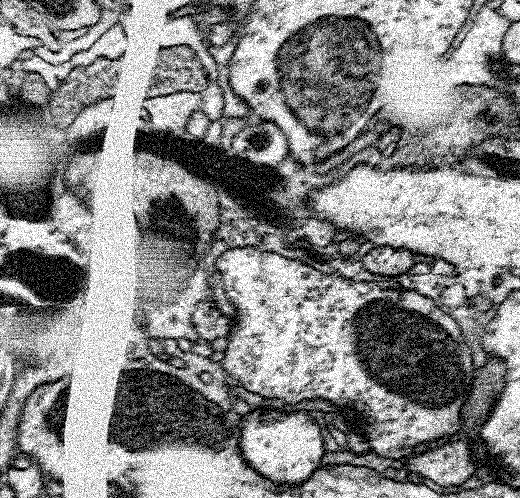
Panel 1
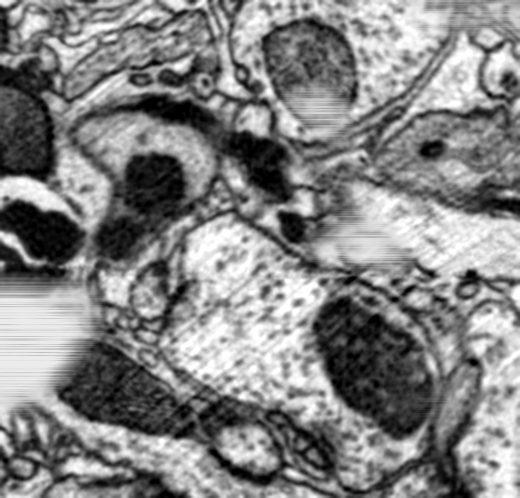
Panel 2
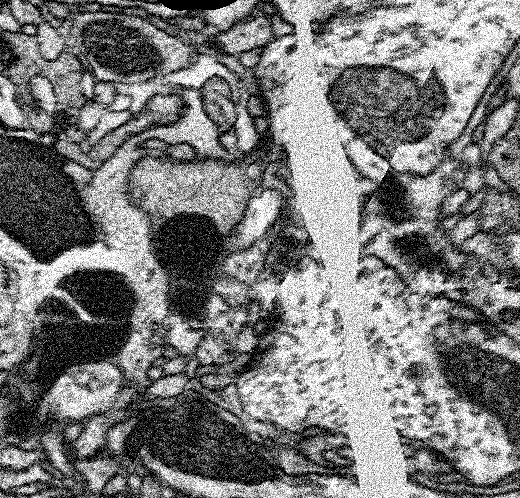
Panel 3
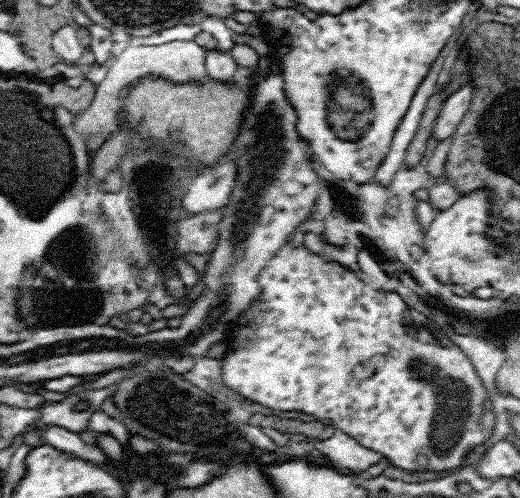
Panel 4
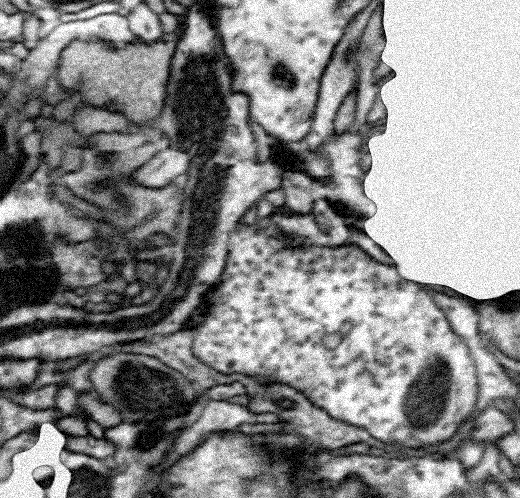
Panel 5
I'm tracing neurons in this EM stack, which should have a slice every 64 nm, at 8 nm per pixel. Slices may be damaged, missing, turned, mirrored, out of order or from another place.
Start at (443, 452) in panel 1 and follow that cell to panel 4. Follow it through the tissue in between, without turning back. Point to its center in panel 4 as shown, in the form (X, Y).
(503, 459)

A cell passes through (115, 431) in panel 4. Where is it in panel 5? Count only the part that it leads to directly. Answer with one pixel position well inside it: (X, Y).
(66, 400)

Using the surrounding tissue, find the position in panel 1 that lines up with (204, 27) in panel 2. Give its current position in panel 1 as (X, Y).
(192, 62)

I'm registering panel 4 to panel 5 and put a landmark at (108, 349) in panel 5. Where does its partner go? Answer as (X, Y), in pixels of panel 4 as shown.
(141, 371)

